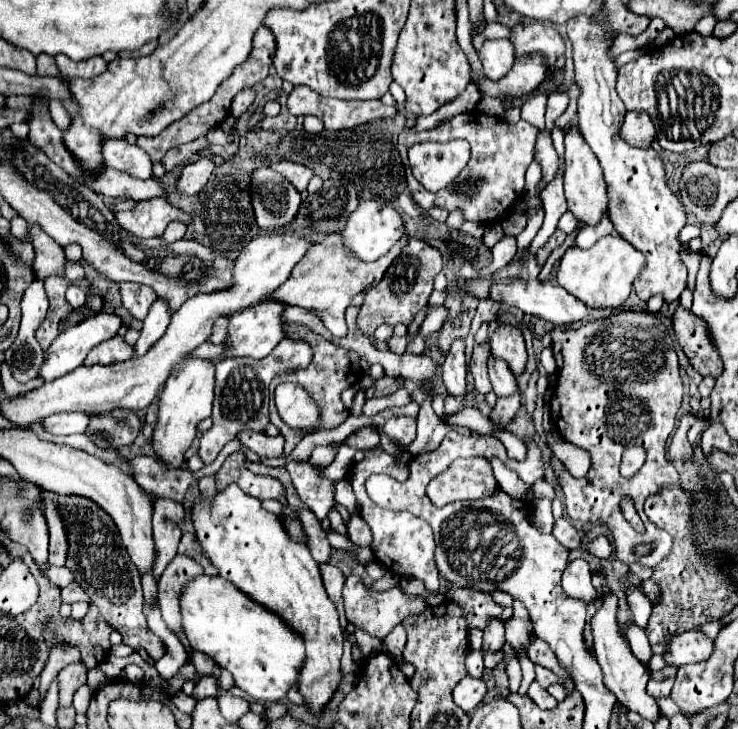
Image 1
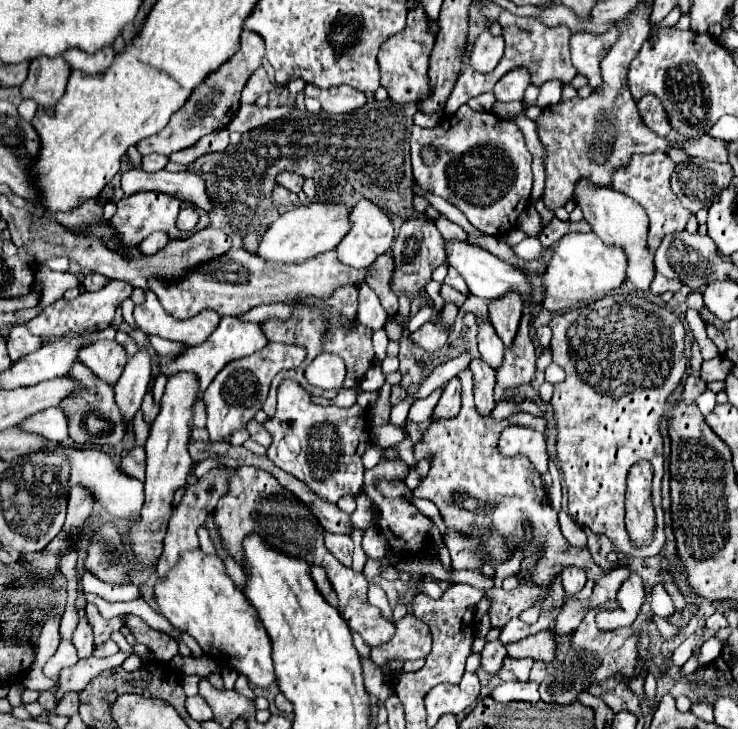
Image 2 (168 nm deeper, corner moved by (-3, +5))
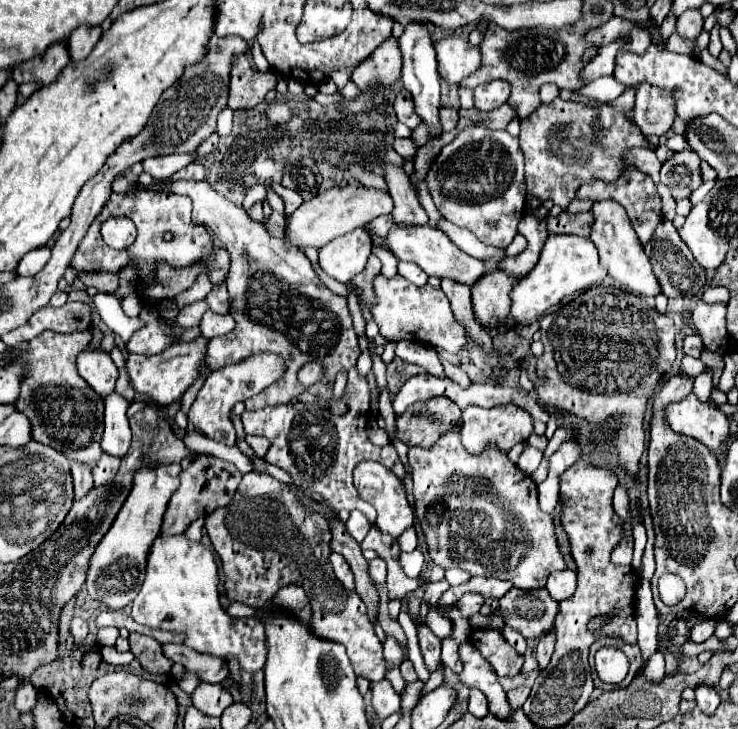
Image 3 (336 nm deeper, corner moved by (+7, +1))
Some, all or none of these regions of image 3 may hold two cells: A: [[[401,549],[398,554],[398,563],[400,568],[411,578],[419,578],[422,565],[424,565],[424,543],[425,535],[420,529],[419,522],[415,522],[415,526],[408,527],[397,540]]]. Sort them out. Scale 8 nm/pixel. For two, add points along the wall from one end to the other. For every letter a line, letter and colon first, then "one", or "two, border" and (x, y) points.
A: two, border (415, 526), (417, 529), (416, 546), (410, 552), (401, 552)

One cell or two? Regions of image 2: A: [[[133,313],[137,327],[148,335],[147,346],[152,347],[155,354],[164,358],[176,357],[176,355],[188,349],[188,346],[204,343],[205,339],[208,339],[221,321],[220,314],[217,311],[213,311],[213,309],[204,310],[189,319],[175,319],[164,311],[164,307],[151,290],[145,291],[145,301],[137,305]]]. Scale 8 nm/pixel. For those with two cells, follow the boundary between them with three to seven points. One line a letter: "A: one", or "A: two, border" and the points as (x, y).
A: two, border (147, 334), (155, 334), (168, 341), (177, 341), (187, 346)

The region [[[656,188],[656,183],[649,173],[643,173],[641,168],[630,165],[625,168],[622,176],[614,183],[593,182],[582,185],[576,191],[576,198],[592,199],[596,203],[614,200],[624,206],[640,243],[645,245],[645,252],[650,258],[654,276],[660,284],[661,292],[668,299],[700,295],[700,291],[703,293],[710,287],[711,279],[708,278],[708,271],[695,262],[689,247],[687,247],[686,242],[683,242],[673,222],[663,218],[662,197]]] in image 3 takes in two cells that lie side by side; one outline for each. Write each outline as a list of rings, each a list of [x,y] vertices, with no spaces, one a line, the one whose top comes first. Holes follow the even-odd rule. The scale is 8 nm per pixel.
[[[630,165],[625,168],[622,176],[614,183],[593,182],[582,185],[576,191],[576,198],[581,200],[592,199],[596,203],[614,200],[616,203],[624,206],[640,243],[647,245],[650,239],[653,239],[656,226],[663,220],[662,197],[660,197],[660,193],[658,193],[656,188],[656,183],[654,183],[649,173],[643,173],[641,168],[636,167],[636,165]]]
[[[663,218],[662,222],[656,226],[653,239],[650,239],[650,242],[645,245],[645,252],[650,258],[654,276],[660,284],[661,292],[668,299],[700,295],[700,291],[703,293],[710,287],[711,279],[708,278],[707,269],[695,262],[686,242],[683,242],[678,230],[669,219]]]

